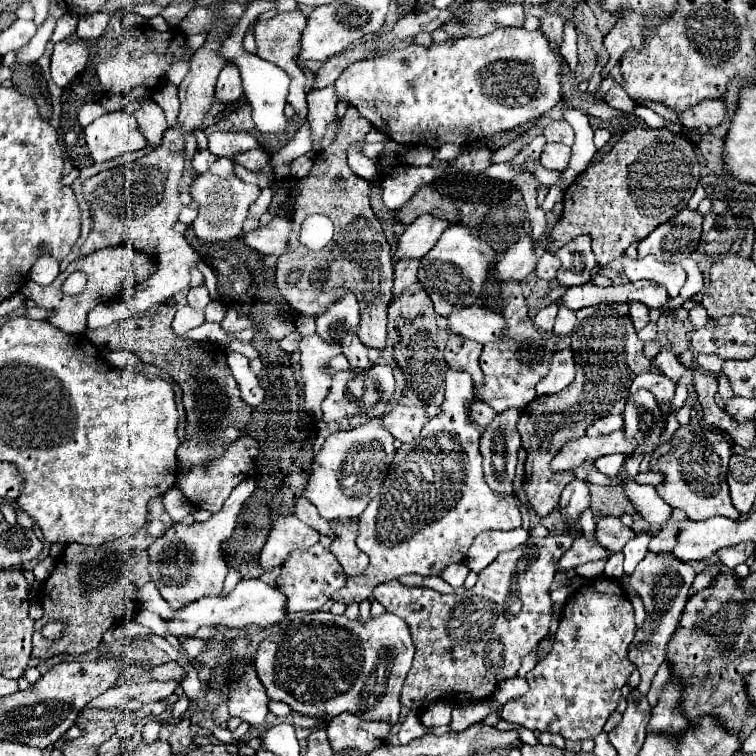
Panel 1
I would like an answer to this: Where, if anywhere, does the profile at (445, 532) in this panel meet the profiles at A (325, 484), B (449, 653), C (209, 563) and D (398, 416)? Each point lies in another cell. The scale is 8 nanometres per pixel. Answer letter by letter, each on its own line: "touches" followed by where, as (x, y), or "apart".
A: touches (381, 485)
B: touches (383, 582)
C: apart
D: touches (419, 435)

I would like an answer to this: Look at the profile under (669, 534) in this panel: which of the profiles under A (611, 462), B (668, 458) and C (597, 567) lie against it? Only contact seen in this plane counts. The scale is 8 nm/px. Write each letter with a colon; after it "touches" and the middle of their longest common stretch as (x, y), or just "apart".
A: apart
B: touches (683, 511)
C: apart

